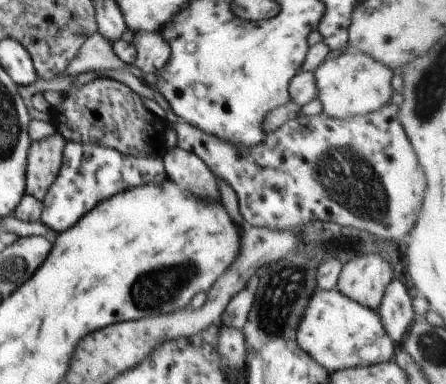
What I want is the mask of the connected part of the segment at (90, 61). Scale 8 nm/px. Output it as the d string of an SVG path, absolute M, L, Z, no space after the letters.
M94 33L84 41L76 58L70 61L70 64L66 66L66 70L60 75L78 76L90 71L124 71L124 69L128 70L129 66L116 56L113 45L102 35Z

